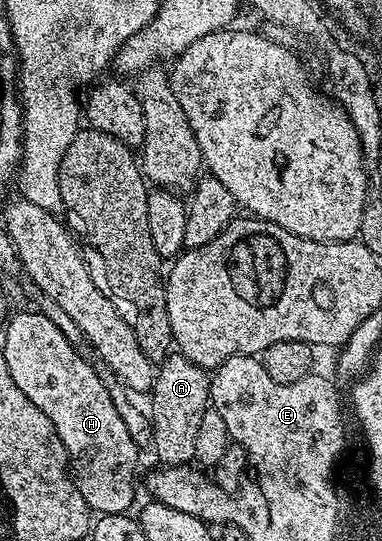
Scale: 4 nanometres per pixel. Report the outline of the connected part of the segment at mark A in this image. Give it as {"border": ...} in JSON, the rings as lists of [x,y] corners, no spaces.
{"border":[[[180,352],[171,353],[157,367],[154,389],[149,391],[149,419],[153,425],[152,447],[162,466],[185,466],[194,462],[196,431],[210,406],[210,374]]]}

